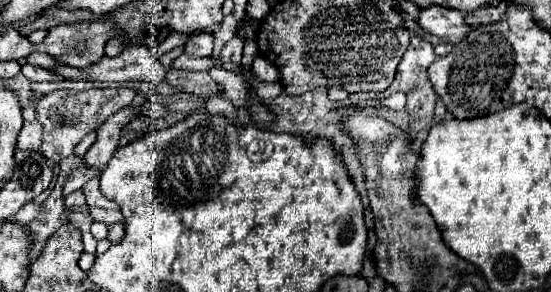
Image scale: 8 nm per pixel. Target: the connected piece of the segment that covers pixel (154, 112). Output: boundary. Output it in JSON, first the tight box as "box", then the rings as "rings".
{"box":[140,102,168,120],"rings":[[[145,102],[144,108],[142,108],[140,115],[148,116],[154,120],[160,117],[166,117],[168,112],[162,105],[159,105],[158,103]]]}

